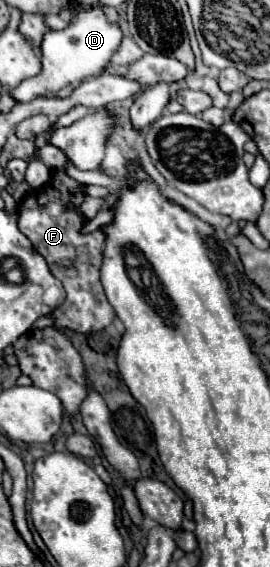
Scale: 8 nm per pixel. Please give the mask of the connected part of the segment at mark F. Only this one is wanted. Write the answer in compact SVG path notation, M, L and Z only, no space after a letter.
M55 168L51 172L51 180L45 188L35 190L29 198L23 198L19 204L19 230L29 238L33 248L45 258L51 274L61 280L67 298L65 302L51 312L53 328L57 330L73 330L79 334L101 332L113 322L113 306L107 302L103 286L99 282L99 268L103 260L105 232L97 228L89 234L83 234L85 216L77 210L77 206L85 200L83 186L75 182L65 168Z

